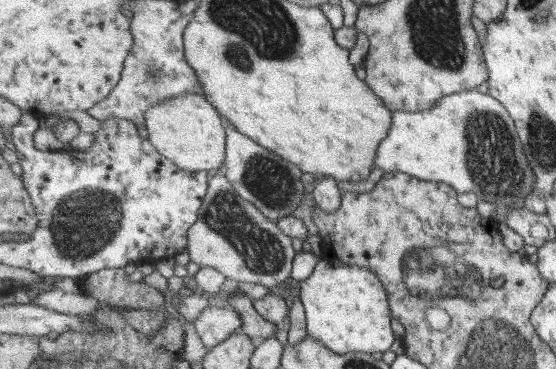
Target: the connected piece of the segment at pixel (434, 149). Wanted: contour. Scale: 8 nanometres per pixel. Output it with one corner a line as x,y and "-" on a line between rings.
477,89
444,96
427,110
393,111
388,136
378,144
375,168
381,168
386,175
399,172
417,180
443,182
455,187
459,193
473,192
479,200
494,205
517,205
517,208
521,208
527,194
535,191
533,168
527,160
527,154
508,109
489,92
483,94

